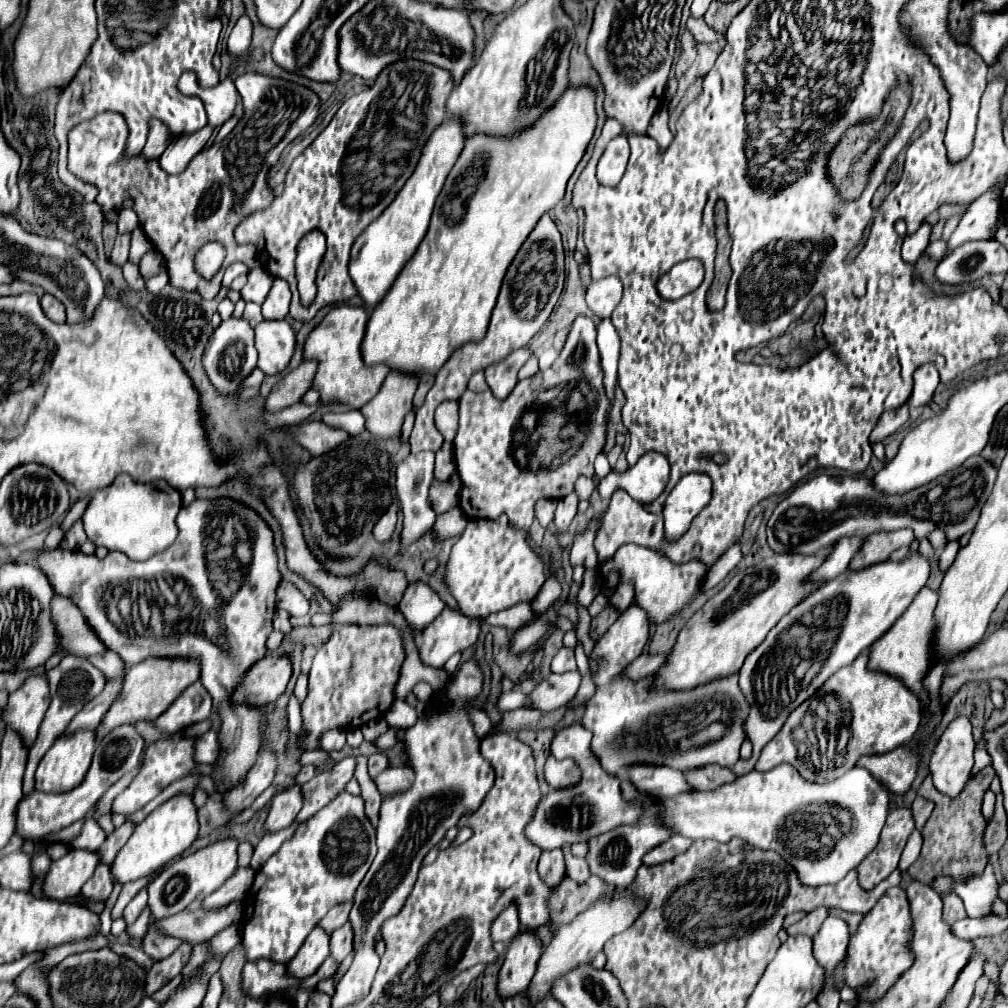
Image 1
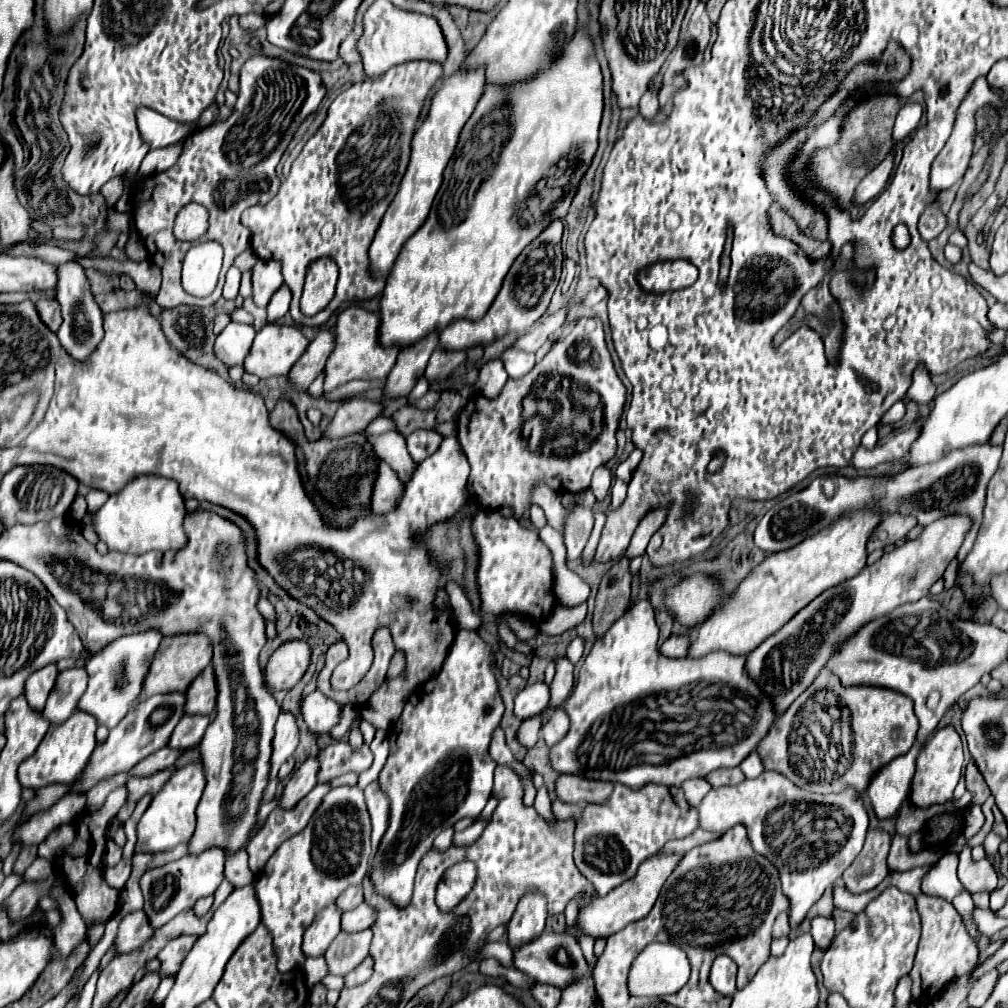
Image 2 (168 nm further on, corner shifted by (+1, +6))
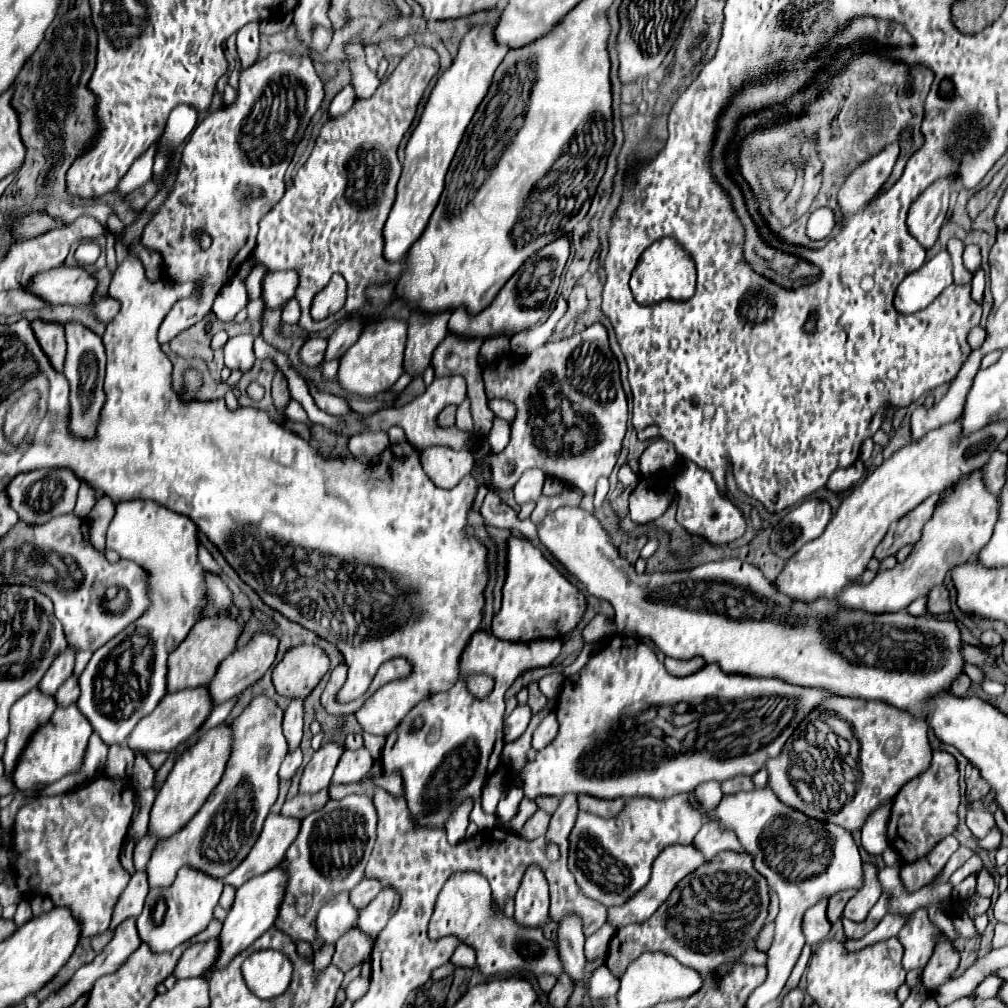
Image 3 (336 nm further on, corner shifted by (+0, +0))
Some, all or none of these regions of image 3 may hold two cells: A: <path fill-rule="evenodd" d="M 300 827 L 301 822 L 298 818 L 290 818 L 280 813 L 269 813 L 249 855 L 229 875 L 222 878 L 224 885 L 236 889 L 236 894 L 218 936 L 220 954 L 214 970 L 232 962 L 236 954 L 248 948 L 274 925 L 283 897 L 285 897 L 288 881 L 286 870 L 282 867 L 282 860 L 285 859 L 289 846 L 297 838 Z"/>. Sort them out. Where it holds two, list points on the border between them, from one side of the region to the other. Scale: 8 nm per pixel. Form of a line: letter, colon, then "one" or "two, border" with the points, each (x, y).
A: two, border (281, 865), (277, 864), (260, 875), (251, 877), (236, 889)

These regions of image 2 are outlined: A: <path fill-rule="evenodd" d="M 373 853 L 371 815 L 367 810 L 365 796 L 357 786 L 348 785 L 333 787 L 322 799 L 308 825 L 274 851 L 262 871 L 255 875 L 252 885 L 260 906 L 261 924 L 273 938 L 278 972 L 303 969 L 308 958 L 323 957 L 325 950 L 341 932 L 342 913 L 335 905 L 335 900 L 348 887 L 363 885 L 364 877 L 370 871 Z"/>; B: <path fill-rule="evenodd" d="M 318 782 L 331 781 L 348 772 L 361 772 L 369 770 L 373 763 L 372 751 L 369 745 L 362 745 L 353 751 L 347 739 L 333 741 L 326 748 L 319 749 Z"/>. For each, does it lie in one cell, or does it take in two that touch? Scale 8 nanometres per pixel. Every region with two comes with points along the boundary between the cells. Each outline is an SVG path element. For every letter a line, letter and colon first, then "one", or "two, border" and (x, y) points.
A: two, border (334, 904), (331, 903), (324, 907), (303, 932), (300, 949), (306, 959)
B: one

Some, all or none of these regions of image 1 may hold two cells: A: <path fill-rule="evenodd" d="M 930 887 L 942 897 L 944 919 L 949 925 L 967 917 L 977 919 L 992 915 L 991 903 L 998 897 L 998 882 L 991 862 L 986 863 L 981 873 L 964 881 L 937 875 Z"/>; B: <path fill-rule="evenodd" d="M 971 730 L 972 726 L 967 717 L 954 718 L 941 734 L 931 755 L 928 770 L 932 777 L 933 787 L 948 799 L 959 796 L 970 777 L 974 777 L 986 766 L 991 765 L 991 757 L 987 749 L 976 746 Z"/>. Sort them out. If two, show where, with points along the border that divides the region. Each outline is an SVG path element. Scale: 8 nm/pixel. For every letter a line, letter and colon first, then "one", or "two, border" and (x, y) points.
A: two, border (942, 897), (952, 892), (961, 901), (968, 916)
B: two, border (977, 747), (972, 752), (973, 762), (968, 774), (970, 776)

